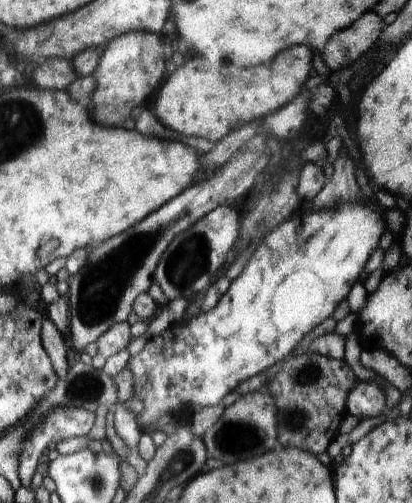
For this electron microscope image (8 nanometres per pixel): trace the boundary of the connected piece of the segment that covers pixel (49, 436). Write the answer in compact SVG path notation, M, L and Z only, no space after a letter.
M59 407L49 411L41 423L23 439L19 461L21 462L21 482L31 487L33 475L37 469L37 463L41 461L43 454L47 453L50 441L69 439L70 437L83 437L89 434L95 422L95 412L86 409L69 409Z

